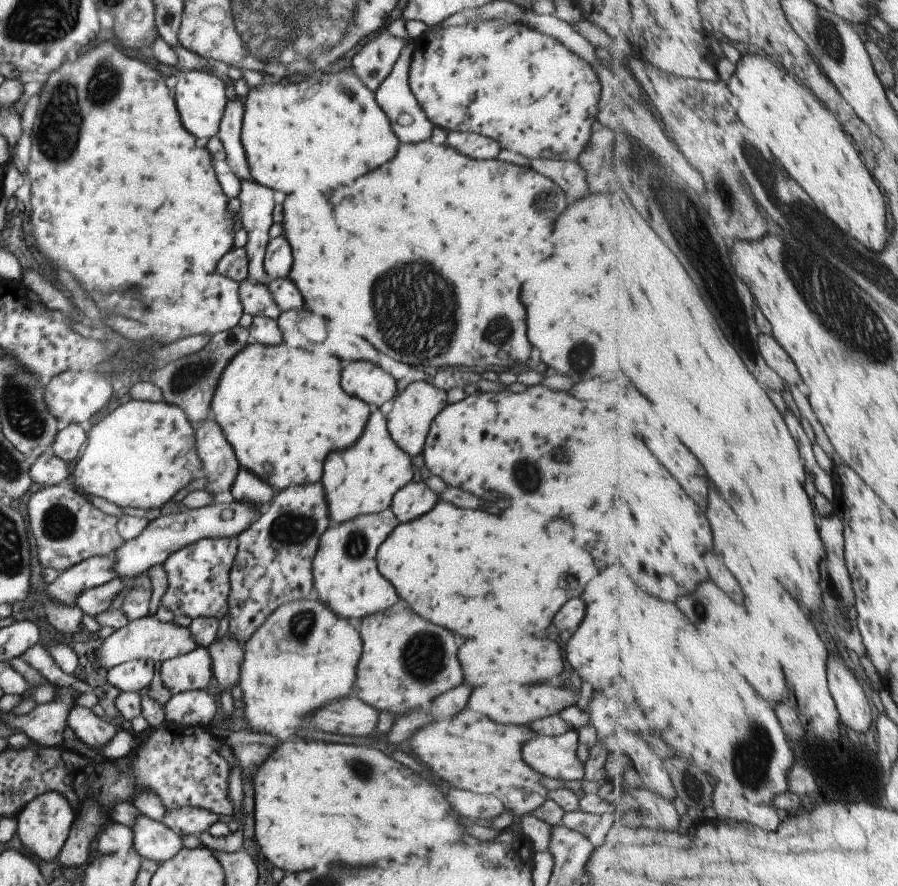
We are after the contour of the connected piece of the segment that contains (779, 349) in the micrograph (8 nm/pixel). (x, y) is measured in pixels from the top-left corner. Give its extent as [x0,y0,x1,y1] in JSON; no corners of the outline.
[759,333,803,386]

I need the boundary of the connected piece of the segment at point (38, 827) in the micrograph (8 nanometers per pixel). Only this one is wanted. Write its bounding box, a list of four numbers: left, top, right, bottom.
[16,791,74,861]

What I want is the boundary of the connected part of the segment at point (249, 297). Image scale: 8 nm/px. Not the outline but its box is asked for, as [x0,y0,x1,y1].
[238,277,279,320]

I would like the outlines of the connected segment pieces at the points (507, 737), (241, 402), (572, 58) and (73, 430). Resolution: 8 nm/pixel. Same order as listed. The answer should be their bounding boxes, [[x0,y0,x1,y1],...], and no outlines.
[[407,706,546,831],[209,342,370,491],[408,18,600,161],[49,423,86,463]]

